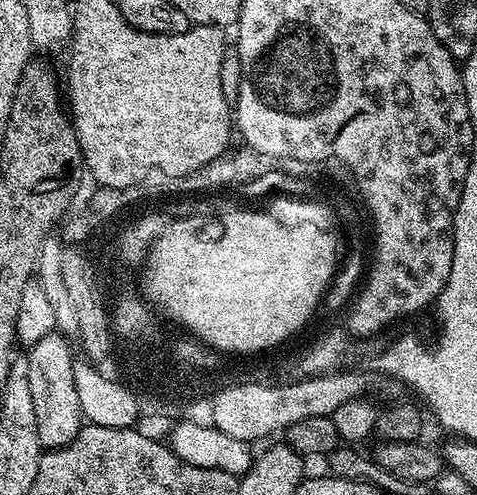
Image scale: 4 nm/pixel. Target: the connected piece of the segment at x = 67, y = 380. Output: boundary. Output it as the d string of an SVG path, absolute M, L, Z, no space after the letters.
M63 333L41 336L25 354L29 393L33 395L33 413L37 416L37 436L44 451L68 446L85 425L80 397L74 380L76 359L71 358L72 343Z

